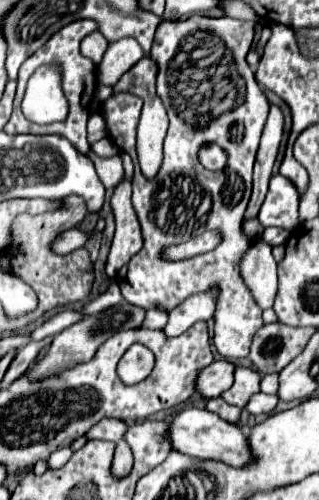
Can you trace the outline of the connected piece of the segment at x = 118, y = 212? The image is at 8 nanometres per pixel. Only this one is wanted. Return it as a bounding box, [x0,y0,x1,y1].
[105,180,143,278]

